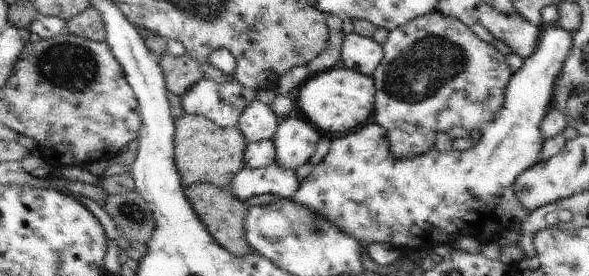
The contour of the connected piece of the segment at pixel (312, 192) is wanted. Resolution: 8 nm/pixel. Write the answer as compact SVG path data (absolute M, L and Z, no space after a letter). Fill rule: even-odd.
M550 24L542 28L538 42L536 52L530 58L525 59L523 67L519 71L513 73L507 89L505 90L504 104L502 105L502 109L500 109L500 114L496 115L496 118L485 126L483 129L483 135L474 147L464 151L456 151L452 149L446 152L436 151L436 149L433 148L431 151L428 151L428 153L424 153L419 157L396 160L390 154L389 142L385 137L385 130L375 122L369 121L358 129L344 133L344 135L331 136L328 154L324 159L322 159L321 163L314 166L312 172L300 183L300 188L291 199L294 200L295 203L306 205L308 208L315 210L320 216L323 216L333 225L336 225L341 231L358 238L362 245L366 247L373 242L386 243L407 255L410 255L413 251L424 250L426 247L433 247L438 244L447 244L451 246L462 237L464 227L470 227L470 225L466 225L467 222L472 222L477 225L478 235L476 235L476 238L482 243L496 241L496 238L500 236L500 233L506 229L520 231L522 220L527 218L528 215L530 215L530 212L524 209L520 204L520 201L516 198L516 195L511 188L516 182L516 179L524 171L531 169L536 163L540 162L539 154L543 149L545 141L544 138L541 137L539 126L543 121L545 114L549 113L550 109L552 109L554 83L557 76L561 73L570 49L572 49L573 35L566 32L563 28ZM482 215L489 215L496 220L493 224L490 224L492 227L491 230L488 225L486 226L485 231L483 228L481 229L479 227L478 219L479 217L482 217Z

